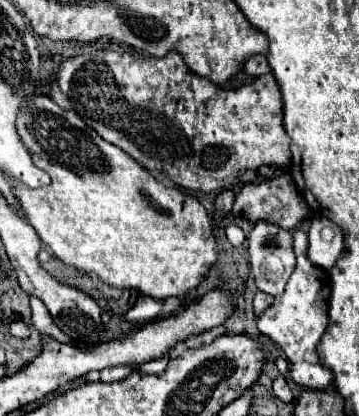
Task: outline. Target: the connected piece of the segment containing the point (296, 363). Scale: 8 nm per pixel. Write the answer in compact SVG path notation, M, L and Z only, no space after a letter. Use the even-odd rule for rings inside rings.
M293 230L293 240L295 240L295 256L297 256L297 266L285 286L285 292L281 296L275 296L273 304L265 310L261 318L257 318L257 328L263 336L273 338L285 352L287 360L293 364L291 366L291 378L305 386L305 388L327 388L333 380L333 374L329 368L325 368L319 360L317 354L317 344L329 324L327 316L327 304L329 304L329 272L313 266L307 260L307 234L301 230Z

